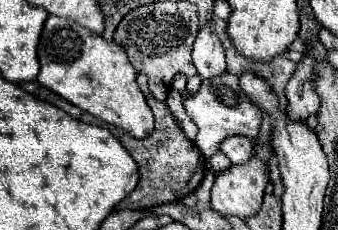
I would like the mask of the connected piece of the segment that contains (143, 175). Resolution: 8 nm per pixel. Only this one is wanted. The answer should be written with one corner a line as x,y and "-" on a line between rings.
138,75
136,81
140,85
140,91
146,93
150,109
154,109
156,129
146,139
128,139
124,131
112,131
112,135
128,149
128,153
132,155
132,159
136,161
138,171
140,171
140,181
138,181
136,189
122,203
118,203
116,209
150,209
154,205
180,201
182,197
190,195
190,183
192,183
192,193
194,193
198,189
200,181
204,179
204,161
202,161
202,153
198,153
198,147
194,143
190,143
190,139
186,137
180,123
172,117
166,103
158,103
152,97
152,93
148,91
148,85
146,85
146,77

